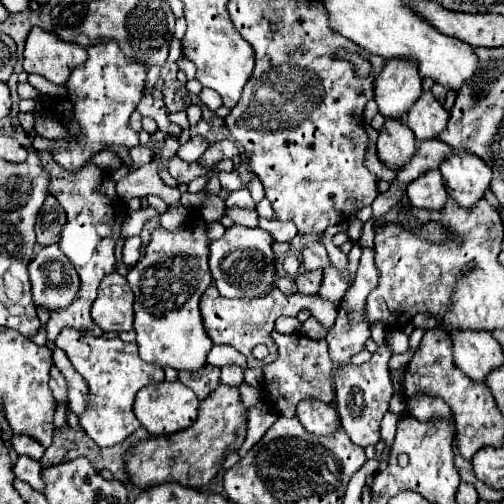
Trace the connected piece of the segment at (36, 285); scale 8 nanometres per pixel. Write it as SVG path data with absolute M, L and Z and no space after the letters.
M58 245L42 247L42 251L32 259L32 263L30 263L30 281L32 281L34 305L46 307L48 311L72 305L74 299L78 297L78 289L80 289L80 277L76 273L74 265L70 263L70 259L60 251Z

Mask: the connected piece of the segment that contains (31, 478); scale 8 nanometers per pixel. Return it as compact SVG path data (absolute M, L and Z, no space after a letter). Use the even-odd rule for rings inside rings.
M18 457L14 473L18 479L30 483L36 491L42 493L42 465L38 461L32 461L30 457Z

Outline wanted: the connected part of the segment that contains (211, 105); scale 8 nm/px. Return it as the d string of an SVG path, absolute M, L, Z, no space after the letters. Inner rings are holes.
M202 89L202 91L200 91L200 101L202 101L210 111L216 111L216 109L222 105L220 95L218 95L216 91L212 91L212 89Z

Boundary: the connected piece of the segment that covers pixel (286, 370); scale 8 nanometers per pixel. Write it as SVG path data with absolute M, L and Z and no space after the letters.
M272 331L272 337L278 345L278 359L270 365L264 367L264 395L270 401L270 405L276 409L278 403L278 411L284 417L294 417L296 413L296 405L300 399L320 399L324 403L330 403L334 397L334 389L332 389L332 371L334 371L334 363L330 361L330 353L328 353L328 345L326 339L310 339L304 333L292 333L292 335L282 335L278 331Z

